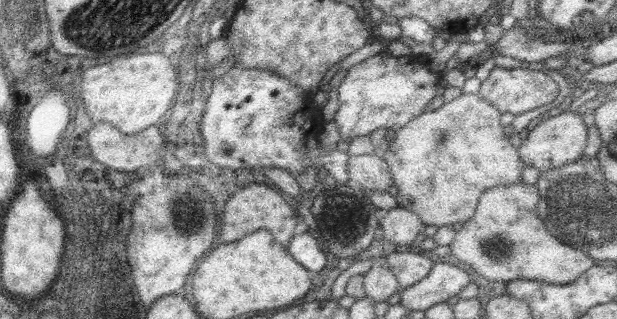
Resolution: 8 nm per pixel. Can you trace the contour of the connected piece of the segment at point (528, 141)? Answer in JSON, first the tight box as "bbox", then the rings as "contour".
{"bbox":[516,111,586,172],"contour":[[[561,111],[552,117],[541,120],[531,130],[524,132],[516,151],[524,167],[531,166],[539,172],[559,168],[582,156],[585,146],[585,131],[586,127],[581,114],[575,111]]]}

